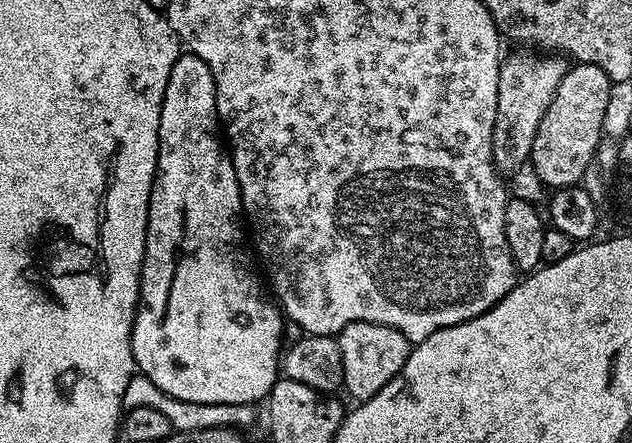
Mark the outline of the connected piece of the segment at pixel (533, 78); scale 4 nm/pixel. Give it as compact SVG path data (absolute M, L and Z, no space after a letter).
M527 49L520 51L523 51L520 55L508 59L506 56L499 65L493 161L500 173L512 173L530 160L537 125L541 125L541 117L545 117L545 109L549 109L549 101L553 101L553 93L557 93L557 85L561 85L561 77L565 77L569 66L563 57L540 57Z

